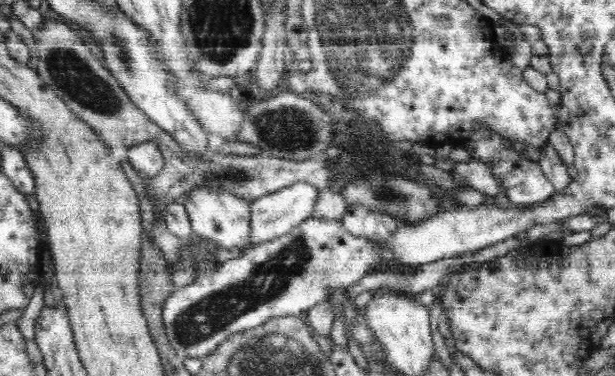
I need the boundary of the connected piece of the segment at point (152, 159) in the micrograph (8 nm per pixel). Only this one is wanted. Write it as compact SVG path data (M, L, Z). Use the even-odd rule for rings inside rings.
M144 141L132 145L127 151L128 161L142 178L154 178L164 167L165 157L161 154L157 143Z

